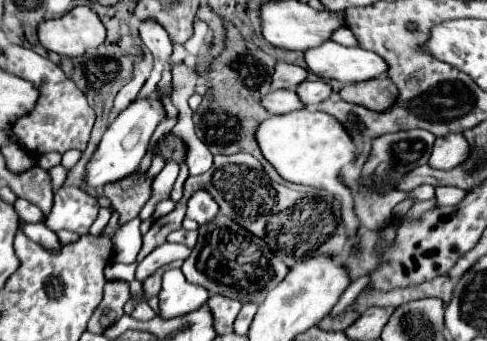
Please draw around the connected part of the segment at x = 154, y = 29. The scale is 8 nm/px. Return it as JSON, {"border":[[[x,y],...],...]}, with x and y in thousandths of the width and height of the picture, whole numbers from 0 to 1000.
{"border":[[[316,56],[287,62],[287,114],[316,167],[316,202],[312,202],[304,238],[296,243],[296,255],[292,255],[287,279],[283,279],[283,284],[296,284],[296,279],[316,273],[316,261],[320,261],[329,226],[333,226],[333,208],[349,185],[349,161],[353,161],[357,132],[349,126],[349,103],[341,103],[337,79],[329,67],[316,67]]]}

